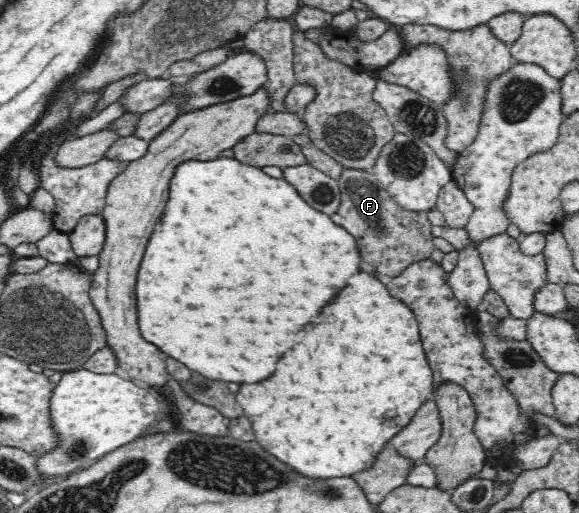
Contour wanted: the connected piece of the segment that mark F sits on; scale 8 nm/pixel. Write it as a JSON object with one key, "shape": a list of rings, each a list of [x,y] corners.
{"shape":[[[343,166],[338,182],[340,204],[330,217],[354,237],[363,264],[369,265],[378,274],[394,278],[410,264],[430,258],[435,249],[435,236],[426,212],[400,207],[390,193],[378,184],[374,173]]]}

